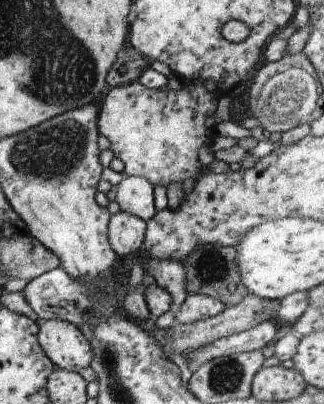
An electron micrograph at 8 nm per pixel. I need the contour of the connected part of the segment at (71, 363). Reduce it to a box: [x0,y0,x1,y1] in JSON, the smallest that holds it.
[37,319,92,373]

